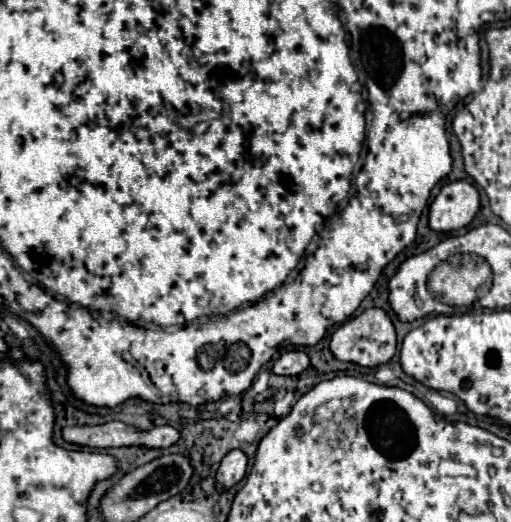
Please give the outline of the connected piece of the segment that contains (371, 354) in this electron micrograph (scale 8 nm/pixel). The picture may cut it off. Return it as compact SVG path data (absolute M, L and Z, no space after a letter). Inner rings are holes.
M368 308L331 334L329 348L338 360L360 364L367 368L380 366L388 362L396 352L394 326L382 308Z

